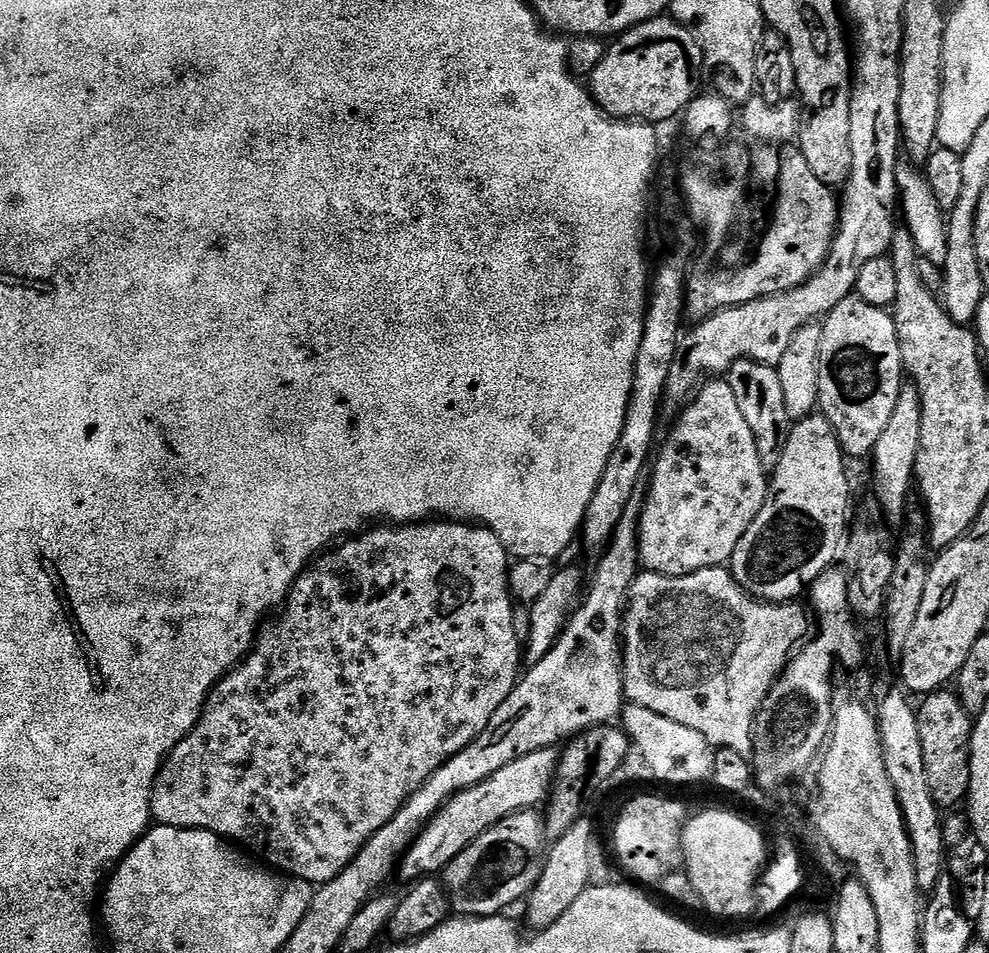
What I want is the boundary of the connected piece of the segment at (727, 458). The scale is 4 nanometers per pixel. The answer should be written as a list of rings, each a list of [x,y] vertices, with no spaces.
[[[727,379],[705,380],[675,419],[672,433],[665,438],[664,445],[662,440],[655,453],[650,468],[652,485],[647,485],[640,515],[640,563],[647,571],[663,576],[685,576],[727,565],[734,546],[742,542],[742,534],[758,518],[758,510],[762,510],[770,495],[770,476],[762,466],[762,458],[758,458],[758,442],[746,418],[742,418],[742,409]]]

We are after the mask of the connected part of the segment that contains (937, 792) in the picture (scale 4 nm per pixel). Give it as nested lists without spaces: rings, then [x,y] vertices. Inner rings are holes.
[[[952,690],[929,692],[919,703],[916,708],[918,735],[922,737],[922,762],[926,762],[930,794],[941,810],[963,805],[970,790],[973,717]]]

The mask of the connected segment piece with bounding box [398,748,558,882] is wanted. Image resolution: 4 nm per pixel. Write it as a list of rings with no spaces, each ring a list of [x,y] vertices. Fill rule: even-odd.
[[[556,748],[534,750],[534,754],[526,754],[510,762],[510,766],[502,766],[502,770],[490,774],[490,778],[486,778],[478,786],[470,786],[457,792],[456,796],[446,801],[438,810],[438,814],[434,814],[430,823],[420,831],[416,841],[399,861],[398,872],[401,872],[408,882],[431,877],[447,868],[450,861],[466,845],[474,842],[498,822],[513,816],[515,812],[539,809],[549,799],[552,781],[556,778],[557,763]]]

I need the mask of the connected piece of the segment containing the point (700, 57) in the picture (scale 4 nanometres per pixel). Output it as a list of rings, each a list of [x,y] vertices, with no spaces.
[[[661,14],[644,24],[637,24],[635,28],[621,32],[608,44],[608,53],[602,62],[598,62],[598,70],[594,70],[590,77],[590,91],[597,108],[605,116],[613,120],[635,120],[647,122],[653,126],[660,126],[663,120],[672,120],[681,115],[688,103],[696,99],[700,80],[702,84],[702,69],[704,67],[704,51],[696,40],[693,29],[685,28],[671,15]]]

